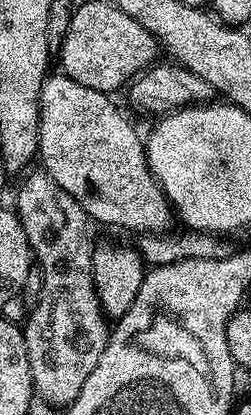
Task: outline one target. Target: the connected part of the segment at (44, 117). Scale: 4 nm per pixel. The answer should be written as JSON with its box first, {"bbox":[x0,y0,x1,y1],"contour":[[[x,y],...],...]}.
{"bbox":[39,74,174,233],"contour":[[[49,74],[40,94],[39,162],[82,205],[89,220],[135,233],[167,232],[174,215],[148,168],[145,140],[108,99],[105,92],[78,85],[69,75]]]}

